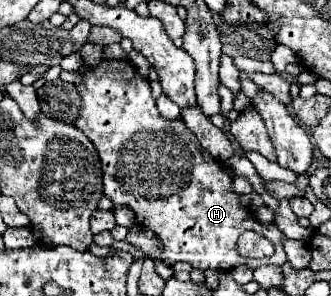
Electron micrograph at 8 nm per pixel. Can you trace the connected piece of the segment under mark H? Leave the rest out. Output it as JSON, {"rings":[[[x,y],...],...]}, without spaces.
{"rings":[[[103,59],[99,65],[81,65],[77,69],[83,79],[75,83],[81,95],[81,109],[75,127],[83,131],[95,145],[101,169],[103,169],[103,195],[113,201],[113,207],[125,205],[135,213],[137,223],[149,227],[161,241],[163,253],[161,261],[171,267],[177,261],[185,261],[195,269],[217,269],[229,271],[237,265],[247,265],[251,269],[261,265],[283,265],[287,259],[245,259],[237,253],[237,239],[243,231],[255,231],[275,245],[273,257],[285,257],[281,239],[283,233],[271,223],[269,227],[255,221],[249,209],[239,207],[237,193],[229,191],[231,175],[199,145],[197,137],[185,127],[181,119],[169,121],[159,115],[155,99],[151,97],[151,87],[145,77],[125,59]]]}

